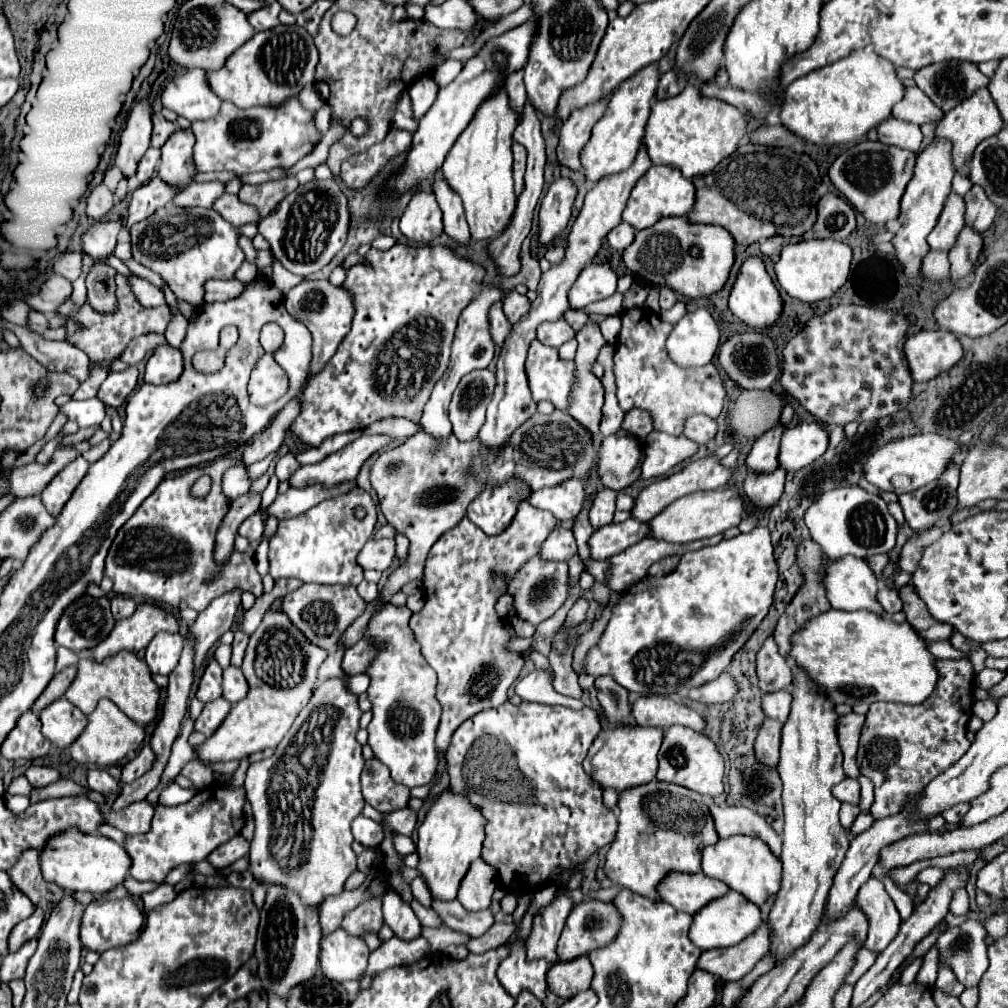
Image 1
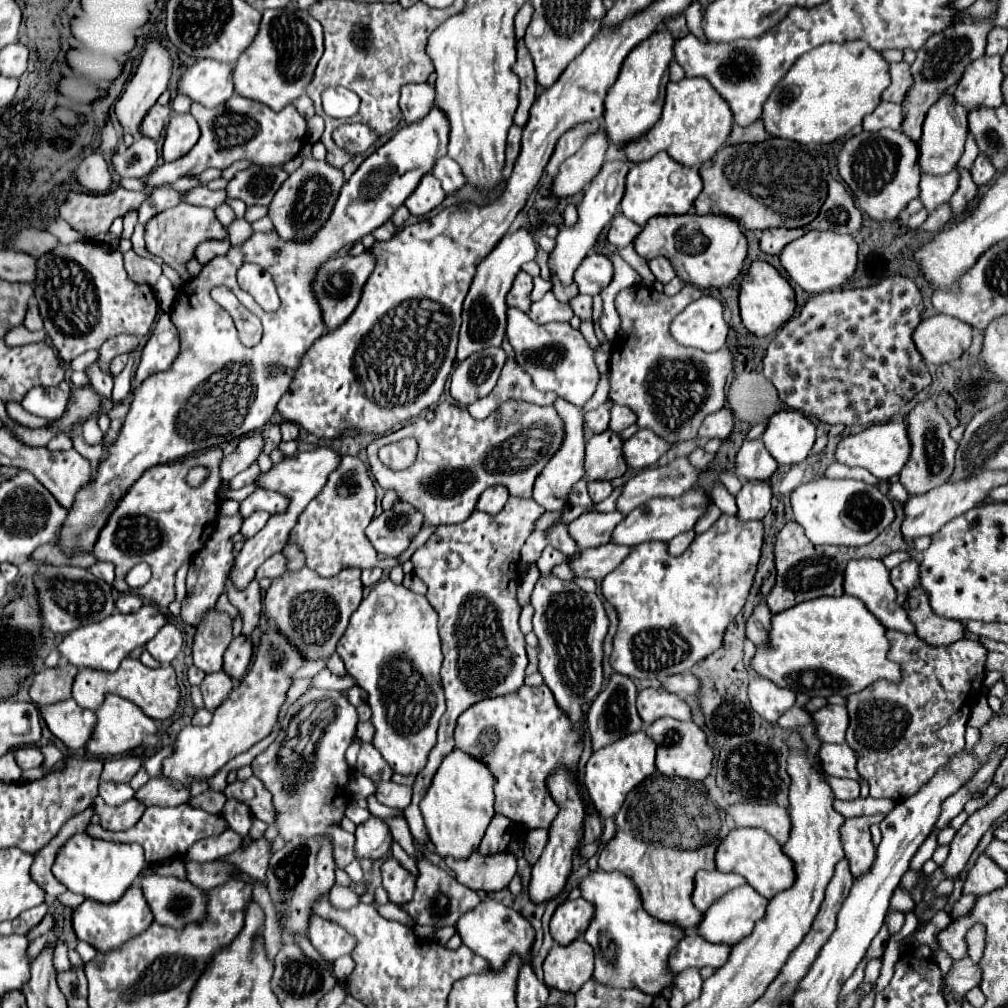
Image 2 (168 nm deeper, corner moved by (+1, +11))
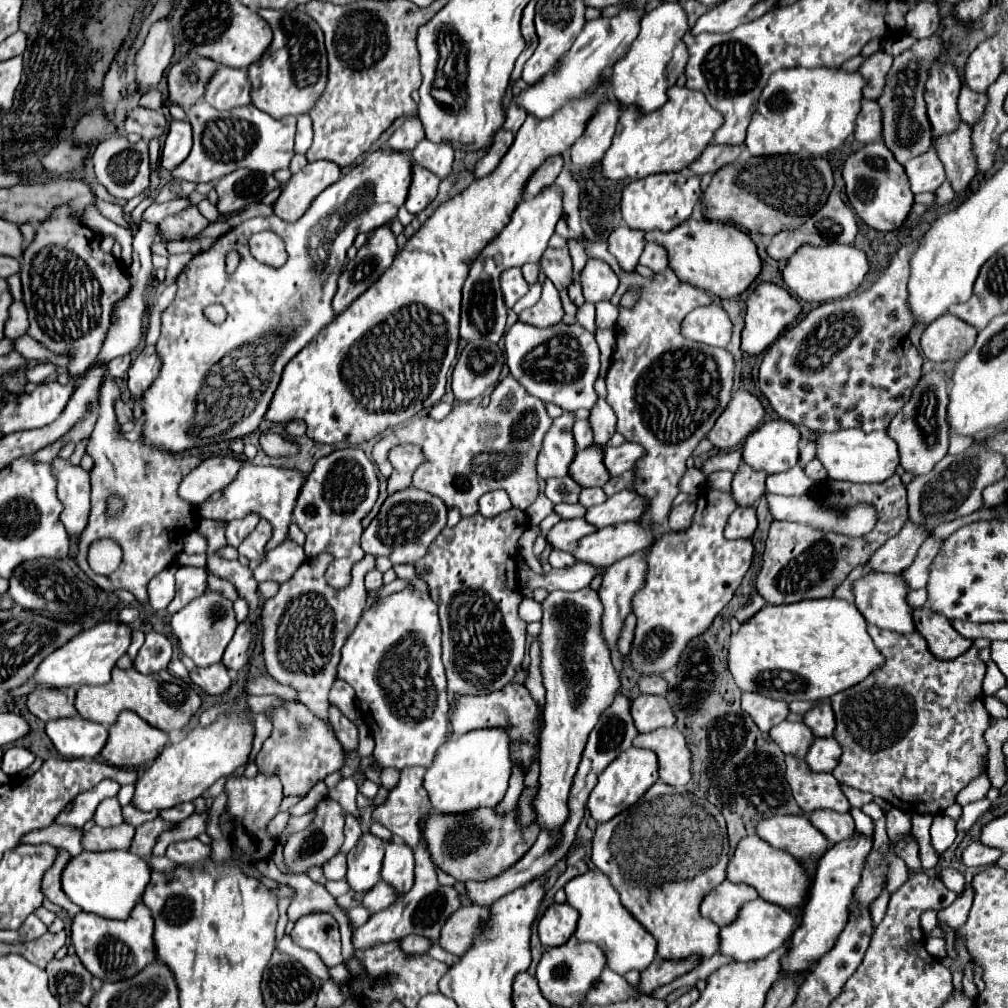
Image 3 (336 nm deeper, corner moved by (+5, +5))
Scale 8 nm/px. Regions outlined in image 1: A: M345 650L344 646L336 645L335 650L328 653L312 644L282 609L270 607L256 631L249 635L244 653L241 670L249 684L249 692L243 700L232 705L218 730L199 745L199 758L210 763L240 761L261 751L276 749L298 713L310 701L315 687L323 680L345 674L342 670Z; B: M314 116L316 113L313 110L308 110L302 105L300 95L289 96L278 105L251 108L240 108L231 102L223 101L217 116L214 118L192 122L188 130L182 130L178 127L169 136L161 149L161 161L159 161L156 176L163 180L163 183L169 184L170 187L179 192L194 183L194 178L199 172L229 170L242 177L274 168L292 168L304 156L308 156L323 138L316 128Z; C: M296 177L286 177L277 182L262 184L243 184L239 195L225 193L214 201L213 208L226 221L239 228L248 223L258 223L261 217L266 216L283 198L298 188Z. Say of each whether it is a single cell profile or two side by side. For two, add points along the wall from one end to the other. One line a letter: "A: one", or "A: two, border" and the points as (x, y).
A: two, border (328, 653), (317, 671), (318, 683)
B: two, border (189, 129), (195, 139), (192, 158), (198, 172)
C: two, border (239, 195), (238, 197), (242, 201), (251, 203), (257, 209), (260, 217)

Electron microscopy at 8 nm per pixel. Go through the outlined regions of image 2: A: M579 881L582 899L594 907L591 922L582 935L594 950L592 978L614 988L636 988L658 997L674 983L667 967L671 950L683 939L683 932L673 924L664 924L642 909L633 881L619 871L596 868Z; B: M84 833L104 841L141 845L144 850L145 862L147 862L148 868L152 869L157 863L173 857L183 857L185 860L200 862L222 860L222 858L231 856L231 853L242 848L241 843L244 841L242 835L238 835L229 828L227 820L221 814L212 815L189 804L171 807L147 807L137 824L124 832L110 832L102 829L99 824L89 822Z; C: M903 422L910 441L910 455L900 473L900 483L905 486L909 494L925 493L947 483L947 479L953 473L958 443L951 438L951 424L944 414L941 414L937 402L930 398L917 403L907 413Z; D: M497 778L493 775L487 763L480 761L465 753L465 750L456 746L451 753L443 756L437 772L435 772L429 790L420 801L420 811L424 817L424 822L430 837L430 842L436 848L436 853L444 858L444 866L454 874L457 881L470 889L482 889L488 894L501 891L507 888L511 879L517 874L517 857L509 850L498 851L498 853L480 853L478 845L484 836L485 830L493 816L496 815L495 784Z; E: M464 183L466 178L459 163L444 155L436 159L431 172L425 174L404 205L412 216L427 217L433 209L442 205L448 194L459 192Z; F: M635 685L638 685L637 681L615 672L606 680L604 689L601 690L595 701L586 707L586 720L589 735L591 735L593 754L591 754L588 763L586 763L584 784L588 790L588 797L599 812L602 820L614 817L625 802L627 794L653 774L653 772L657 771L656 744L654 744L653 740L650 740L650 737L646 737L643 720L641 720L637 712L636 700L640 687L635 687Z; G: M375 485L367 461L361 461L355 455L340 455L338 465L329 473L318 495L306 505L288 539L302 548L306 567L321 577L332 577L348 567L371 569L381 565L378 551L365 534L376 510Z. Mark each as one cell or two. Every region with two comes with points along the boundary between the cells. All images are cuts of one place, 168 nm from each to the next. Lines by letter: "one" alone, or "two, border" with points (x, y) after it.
A: one
B: two, border (228, 828), (225, 828), (219, 834), (197, 840), (183, 856)
C: one
D: two, border (477, 848), (465, 857), (456, 858), (449, 855), (443, 857)
E: two, border (430, 173), (440, 181), (442, 189), (447, 194)
F: two, border (643, 730), (632, 732), (593, 752)
G: one

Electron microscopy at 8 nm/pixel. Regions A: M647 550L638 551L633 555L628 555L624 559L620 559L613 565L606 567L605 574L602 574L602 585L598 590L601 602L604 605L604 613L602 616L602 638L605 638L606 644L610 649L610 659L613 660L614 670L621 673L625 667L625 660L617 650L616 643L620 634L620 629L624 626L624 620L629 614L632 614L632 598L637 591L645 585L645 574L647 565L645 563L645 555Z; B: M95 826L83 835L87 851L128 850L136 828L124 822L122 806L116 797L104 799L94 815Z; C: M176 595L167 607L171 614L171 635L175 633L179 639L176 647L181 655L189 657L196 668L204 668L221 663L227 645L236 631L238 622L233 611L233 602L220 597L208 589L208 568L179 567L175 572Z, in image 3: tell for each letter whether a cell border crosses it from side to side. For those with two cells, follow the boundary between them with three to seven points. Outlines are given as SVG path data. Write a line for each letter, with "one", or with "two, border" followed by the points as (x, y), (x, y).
A: one
B: two, border (124, 822), (112, 826), (95, 824)
C: two, border (207, 588), (201, 595), (171, 615)

